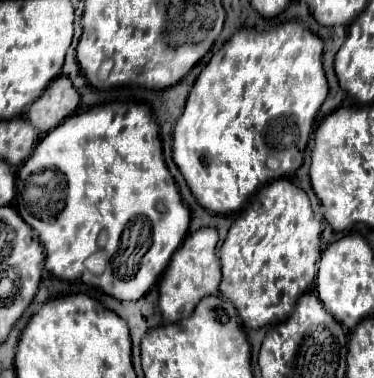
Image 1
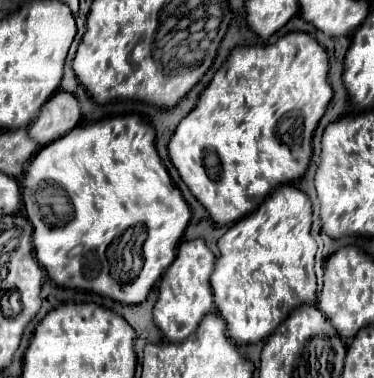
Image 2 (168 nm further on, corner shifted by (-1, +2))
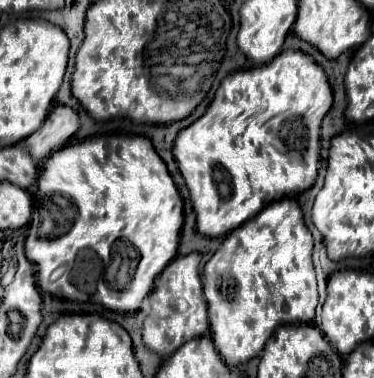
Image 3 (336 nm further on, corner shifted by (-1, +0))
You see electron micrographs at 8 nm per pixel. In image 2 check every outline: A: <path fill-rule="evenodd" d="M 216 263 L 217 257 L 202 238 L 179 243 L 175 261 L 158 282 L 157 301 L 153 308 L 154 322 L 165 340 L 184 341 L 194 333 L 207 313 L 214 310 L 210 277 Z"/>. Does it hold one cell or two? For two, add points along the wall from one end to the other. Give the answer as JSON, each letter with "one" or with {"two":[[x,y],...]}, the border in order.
{"A":"one"}

